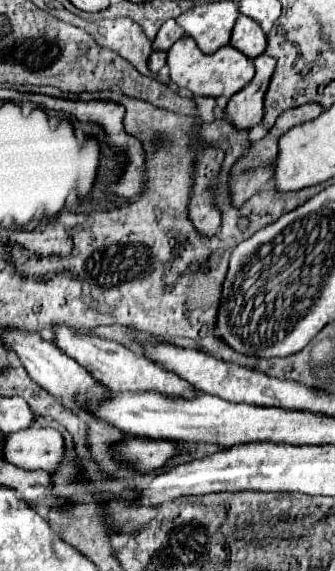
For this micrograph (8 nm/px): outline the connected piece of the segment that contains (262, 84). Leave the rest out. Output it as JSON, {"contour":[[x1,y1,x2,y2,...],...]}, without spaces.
{"contour":[[260,54,254,60,254,66,256,76,252,78,252,82,246,84,240,92,236,92,226,106,226,114,232,116,232,122,238,128,252,128,262,120,262,96,274,72,276,60,268,54]]}

